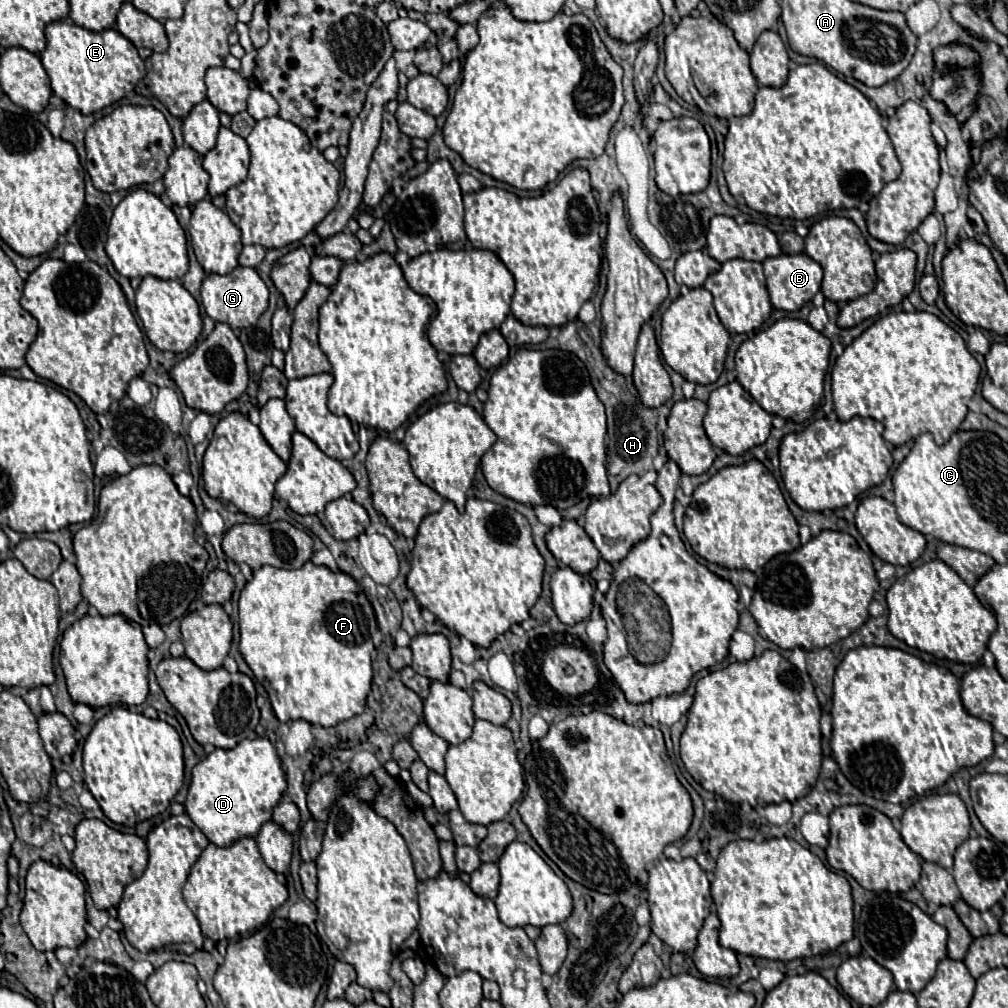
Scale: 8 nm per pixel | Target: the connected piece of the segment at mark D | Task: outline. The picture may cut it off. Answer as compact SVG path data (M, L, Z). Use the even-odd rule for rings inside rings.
M246 738L230 750L216 748L192 770L186 814L216 846L230 846L244 836L256 836L260 826L272 818L274 806L286 790L286 774L274 744L268 738Z

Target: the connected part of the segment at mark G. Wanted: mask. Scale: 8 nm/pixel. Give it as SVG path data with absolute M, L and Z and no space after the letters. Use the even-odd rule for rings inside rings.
M236 266L230 274L208 274L200 288L202 304L206 314L216 322L226 322L230 328L246 328L250 324L256 324L260 314L268 306L268 288L264 280L258 276L254 268L248 266Z

